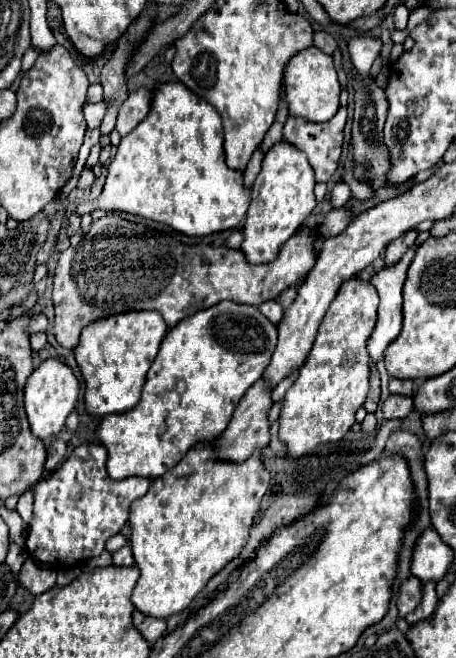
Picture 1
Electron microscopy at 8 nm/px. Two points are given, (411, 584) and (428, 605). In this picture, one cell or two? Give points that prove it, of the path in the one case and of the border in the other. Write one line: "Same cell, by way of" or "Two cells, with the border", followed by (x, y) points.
Two cells, with the border (405, 618), (406, 616), (408, 616), (409, 613), (412, 613), (420, 605), (421, 599), (423, 598), (423, 583)

